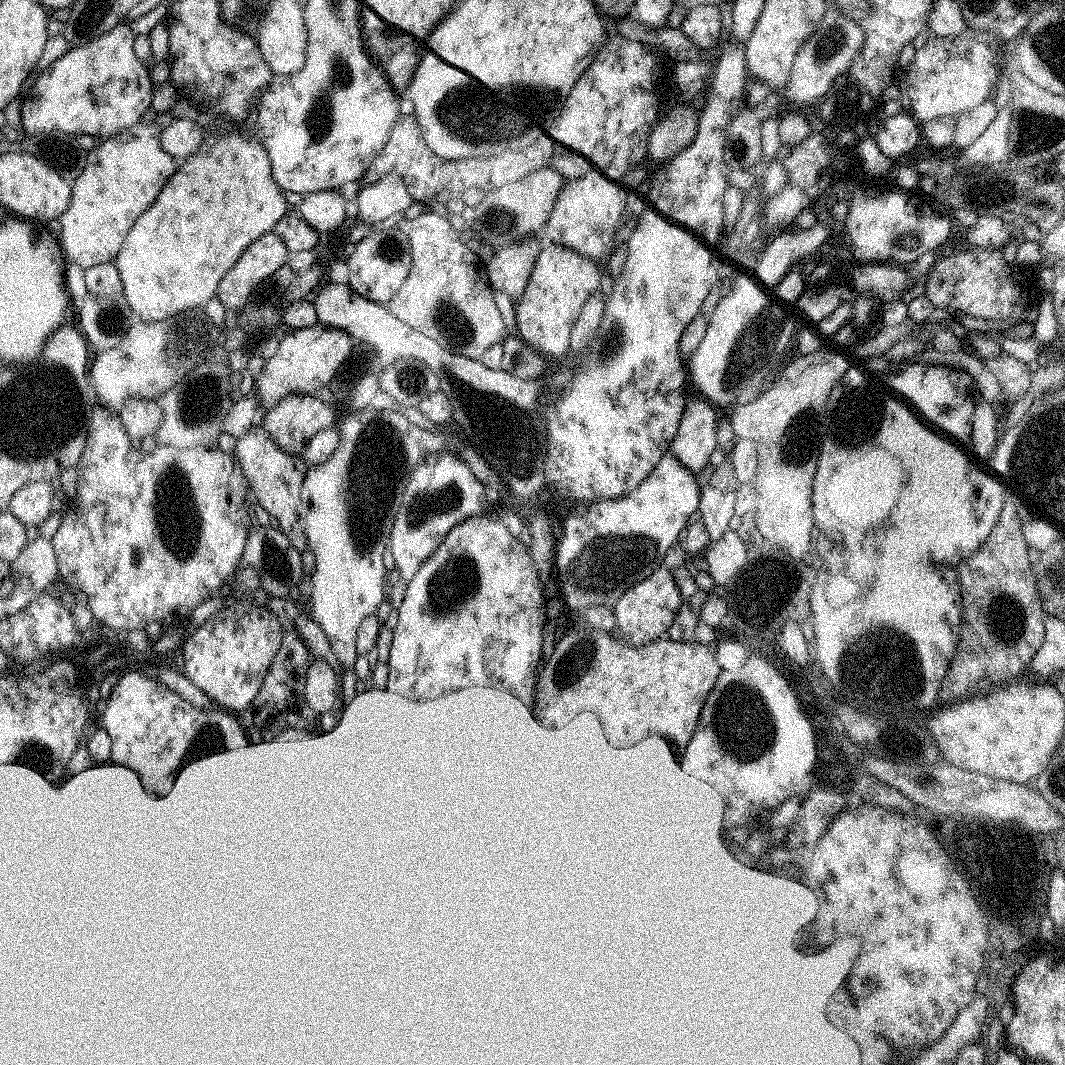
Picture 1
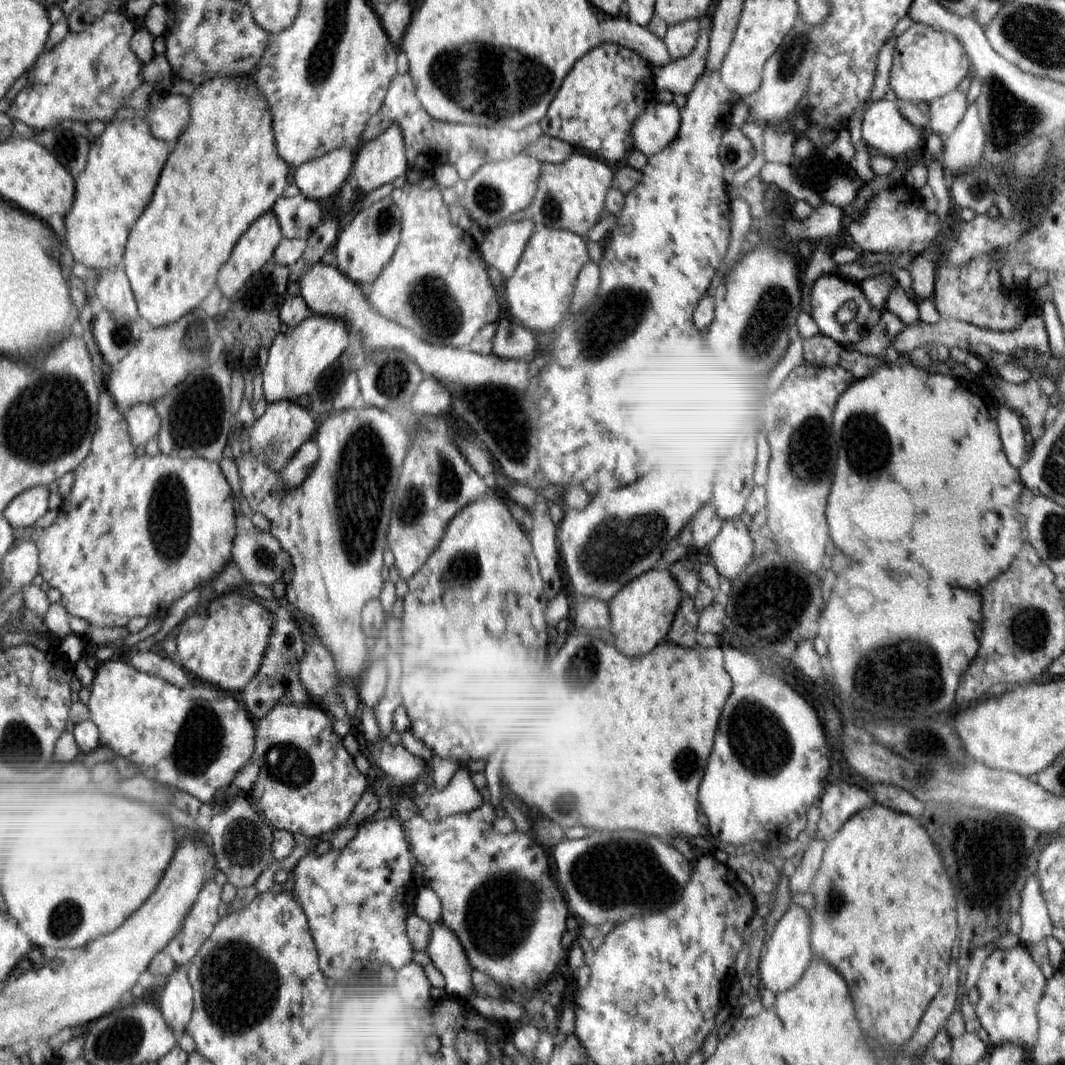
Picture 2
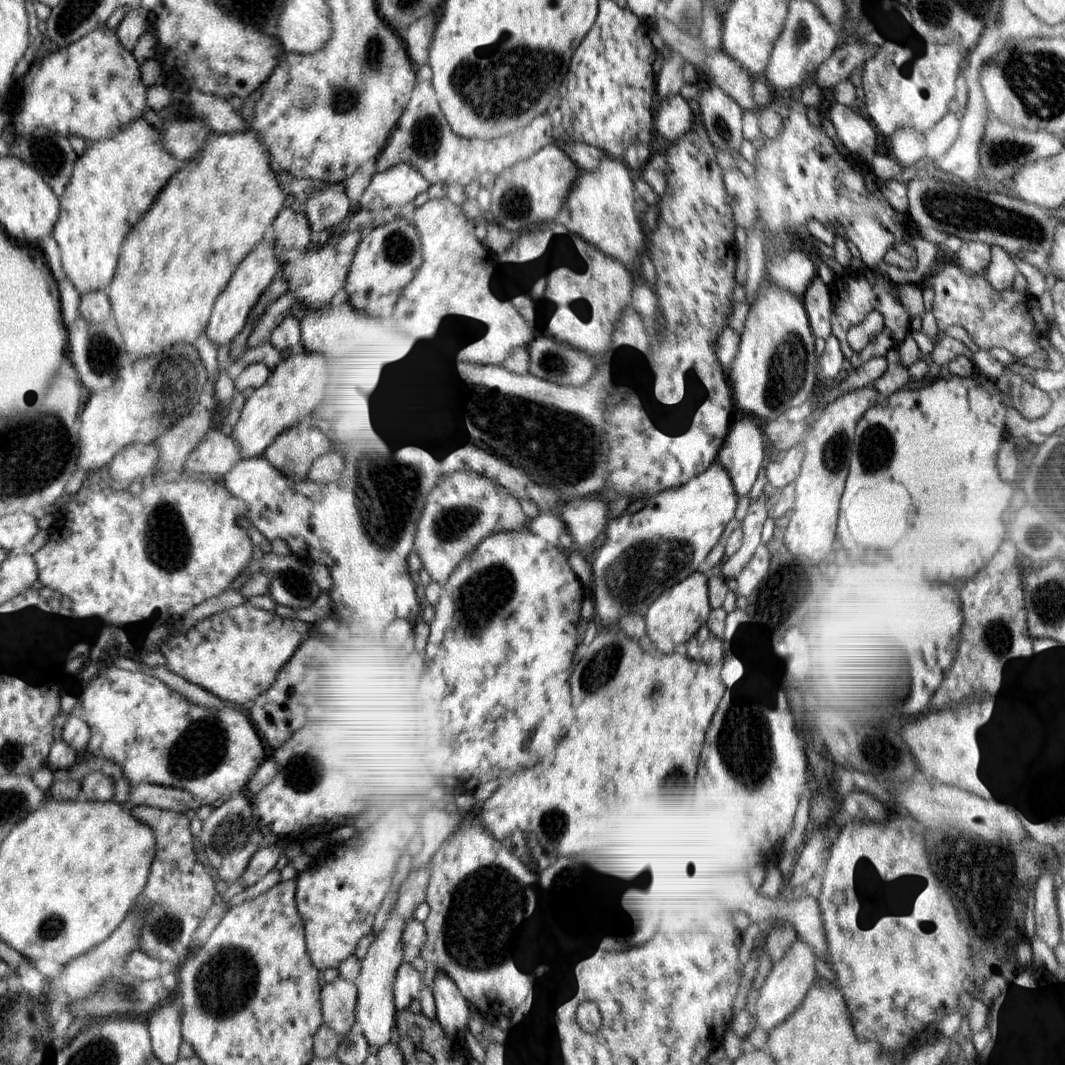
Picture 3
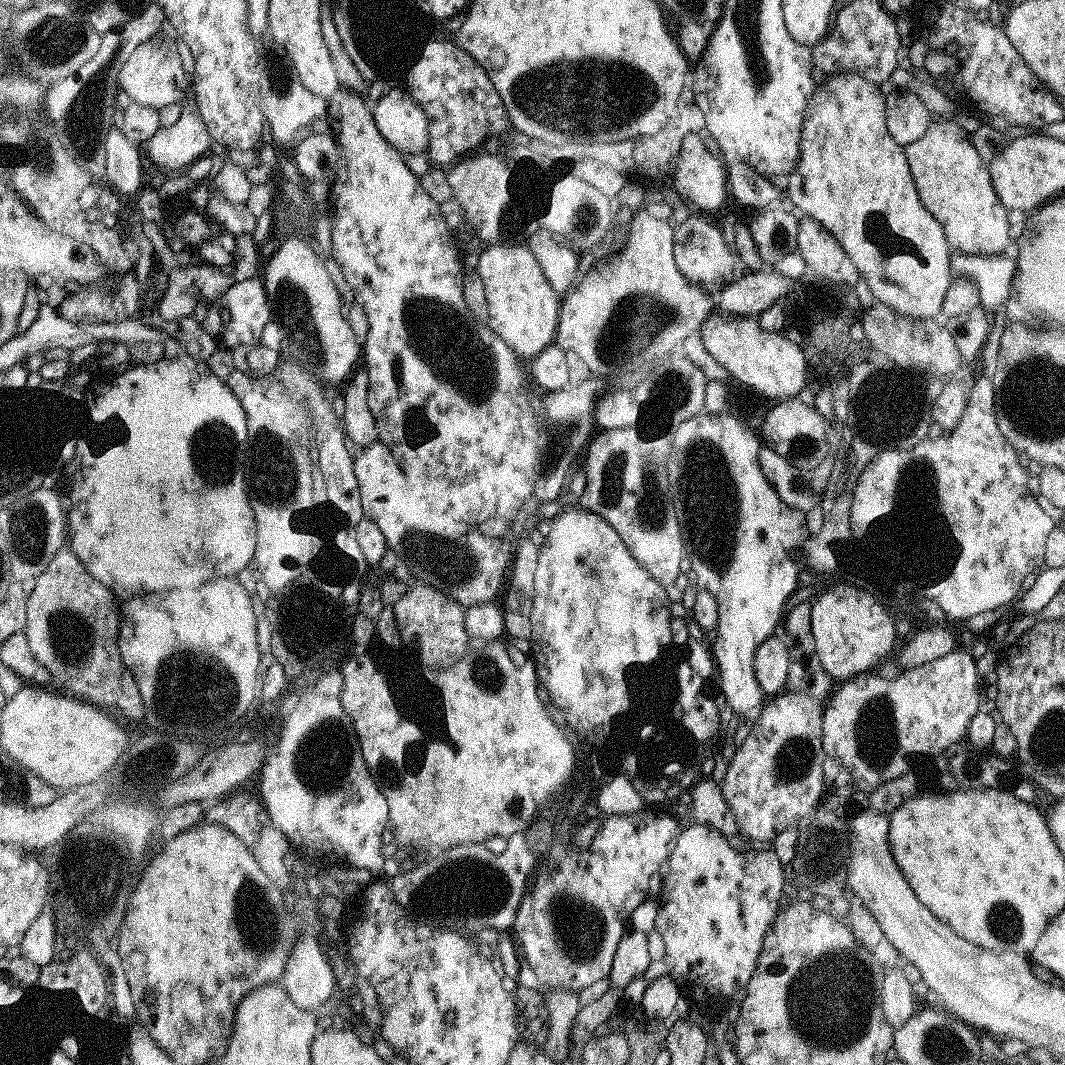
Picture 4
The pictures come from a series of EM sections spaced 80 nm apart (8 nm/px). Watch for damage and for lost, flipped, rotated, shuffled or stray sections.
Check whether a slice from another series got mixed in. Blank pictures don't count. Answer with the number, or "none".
none

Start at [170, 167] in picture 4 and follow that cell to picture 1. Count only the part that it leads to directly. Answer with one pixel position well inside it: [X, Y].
[898, 136]

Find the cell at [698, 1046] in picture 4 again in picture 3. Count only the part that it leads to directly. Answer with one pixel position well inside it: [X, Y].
[376, 1007]

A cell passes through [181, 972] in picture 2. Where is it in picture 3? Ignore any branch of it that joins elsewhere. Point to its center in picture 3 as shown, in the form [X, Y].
[166, 1028]

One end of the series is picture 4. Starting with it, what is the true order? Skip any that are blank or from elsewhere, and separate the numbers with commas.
4, 2, 1, 3

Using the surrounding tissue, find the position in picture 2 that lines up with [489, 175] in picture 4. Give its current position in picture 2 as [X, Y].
[570, 161]

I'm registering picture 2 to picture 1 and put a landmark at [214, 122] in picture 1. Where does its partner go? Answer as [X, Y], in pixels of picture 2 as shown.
[215, 101]

